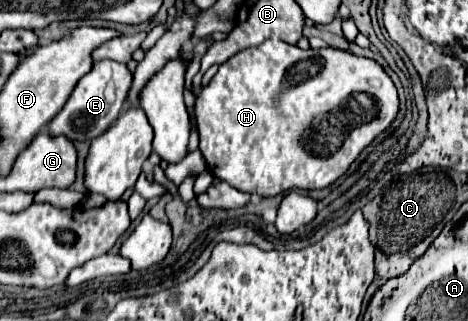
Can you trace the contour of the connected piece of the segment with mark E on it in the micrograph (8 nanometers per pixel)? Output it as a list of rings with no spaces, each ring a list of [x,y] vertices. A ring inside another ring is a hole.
[[[99,60],[93,64],[93,70],[77,82],[73,94],[69,96],[69,102],[63,106],[63,110],[53,118],[49,124],[49,134],[53,136],[67,136],[69,140],[93,140],[99,134],[103,134],[117,118],[125,104],[127,92],[131,88],[131,70],[127,64],[115,62],[115,60]]]

